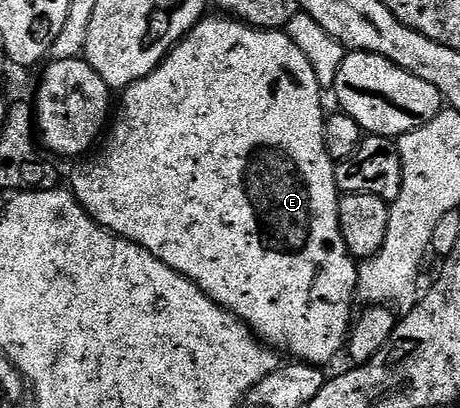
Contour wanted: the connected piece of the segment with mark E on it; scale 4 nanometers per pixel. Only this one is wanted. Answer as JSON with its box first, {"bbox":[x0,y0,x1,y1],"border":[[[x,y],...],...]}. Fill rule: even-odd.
{"bbox":[70,17,360,365],"border":[[[231,17],[216,18],[220,19],[201,19],[173,47],[155,71],[151,71],[145,79],[139,79],[137,83],[123,88],[121,95],[124,96],[121,99],[119,96],[118,110],[107,136],[108,148],[101,155],[93,154],[84,161],[89,163],[82,164],[73,173],[70,190],[84,207],[84,212],[100,227],[106,227],[116,235],[142,245],[142,249],[154,253],[158,261],[170,265],[170,269],[182,273],[192,283],[197,283],[220,307],[243,319],[257,339],[267,343],[277,352],[289,351],[293,360],[325,365],[324,363],[330,362],[339,351],[341,354],[345,350],[354,322],[352,306],[358,303],[360,286],[358,260],[349,252],[340,228],[342,192],[336,186],[336,163],[326,149],[325,92],[318,77],[314,77],[310,61],[306,61],[306,53],[302,53],[302,49],[298,49],[298,45],[290,41],[287,33],[263,31]]]}

